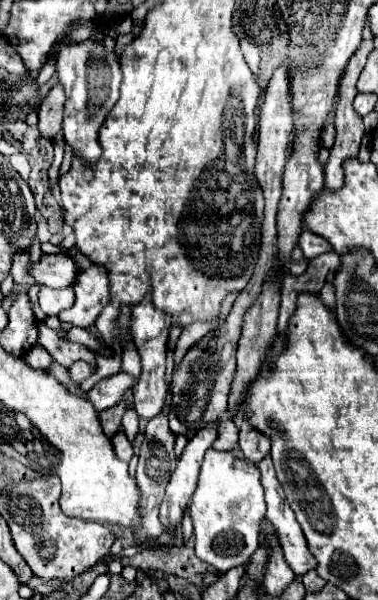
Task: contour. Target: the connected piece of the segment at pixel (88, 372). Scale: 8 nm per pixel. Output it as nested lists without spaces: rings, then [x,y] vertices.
[[[77,361],[75,365],[71,365],[71,367],[69,367],[71,379],[73,379],[73,381],[77,381],[77,383],[85,381],[85,379],[87,379],[87,377],[91,377],[95,371],[97,371],[97,367],[95,367],[95,365],[89,365],[89,363],[85,363],[85,361]]]

